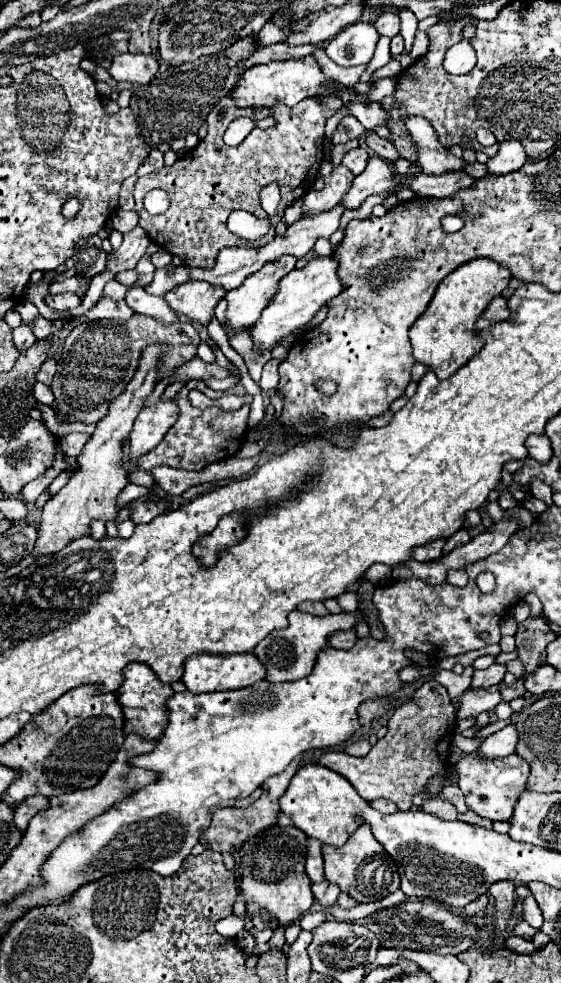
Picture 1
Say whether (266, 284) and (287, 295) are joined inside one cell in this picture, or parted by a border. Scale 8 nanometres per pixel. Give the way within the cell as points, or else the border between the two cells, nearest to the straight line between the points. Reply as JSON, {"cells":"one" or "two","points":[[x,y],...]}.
{"cells":"two","points":[[249,332],[260,320],[262,311],[268,305],[269,300],[273,298],[273,294],[277,292],[278,283],[290,271],[295,269]]}

